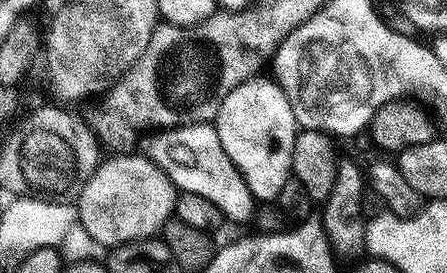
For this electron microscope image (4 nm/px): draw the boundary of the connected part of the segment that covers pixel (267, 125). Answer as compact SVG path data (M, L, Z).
M251 77L239 84L239 88L227 92L227 100L223 100L213 125L219 144L223 144L223 152L231 157L254 199L264 204L276 200L279 188L287 184L293 173L293 153L299 127L283 88L279 88L272 77L261 77Z

